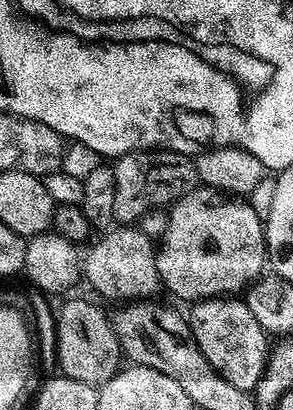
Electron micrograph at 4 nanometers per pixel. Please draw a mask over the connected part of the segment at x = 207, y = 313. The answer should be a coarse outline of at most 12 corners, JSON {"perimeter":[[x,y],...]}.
{"perimeter":[[237,297],[202,299],[189,328],[211,369],[252,391],[271,339]]}

